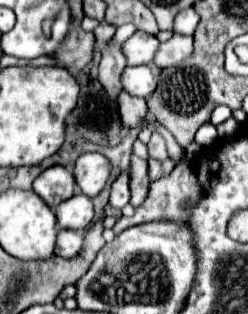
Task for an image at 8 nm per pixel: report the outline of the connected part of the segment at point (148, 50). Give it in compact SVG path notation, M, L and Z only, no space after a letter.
M144 31L132 33L132 37L122 43L122 53L126 55L126 65L150 63L158 45L160 45L160 41L154 35L146 35Z

